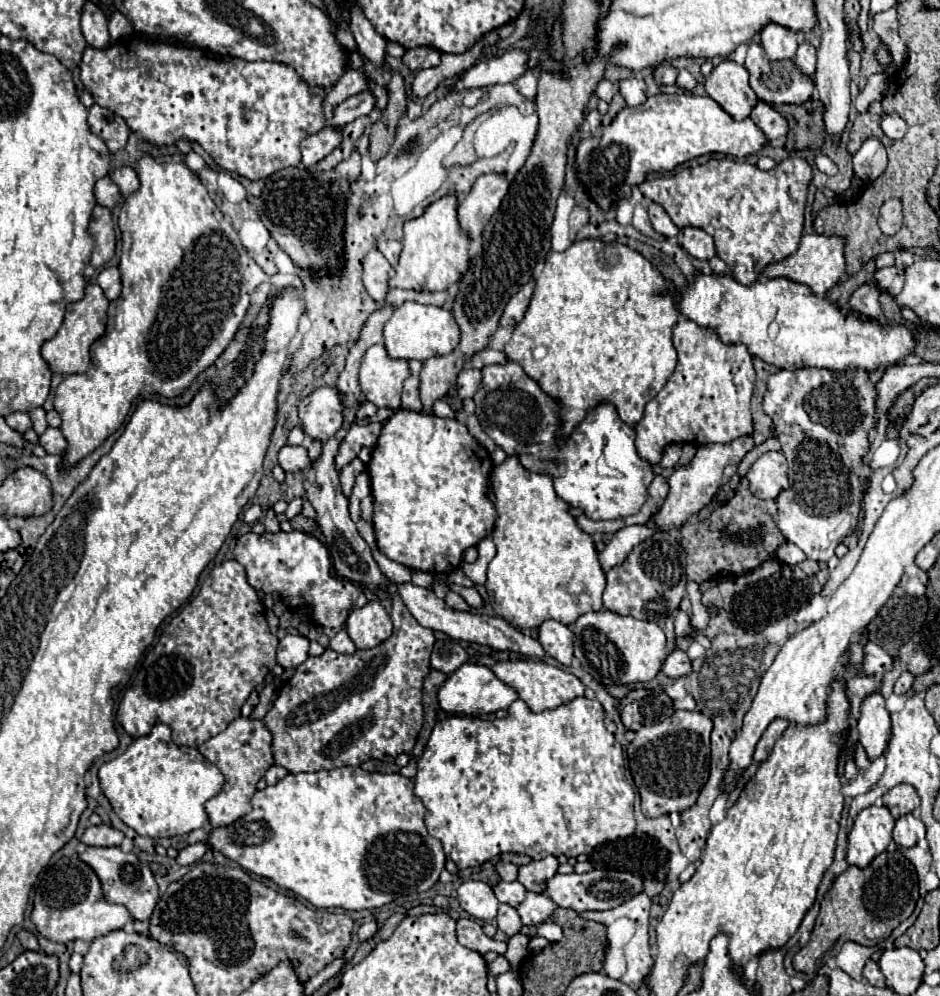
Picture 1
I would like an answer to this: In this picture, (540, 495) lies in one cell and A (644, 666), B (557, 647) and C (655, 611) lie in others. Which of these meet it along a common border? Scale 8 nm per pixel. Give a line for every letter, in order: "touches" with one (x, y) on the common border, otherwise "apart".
A: touches (586, 613)
B: touches (556, 620)
C: touches (603, 590)

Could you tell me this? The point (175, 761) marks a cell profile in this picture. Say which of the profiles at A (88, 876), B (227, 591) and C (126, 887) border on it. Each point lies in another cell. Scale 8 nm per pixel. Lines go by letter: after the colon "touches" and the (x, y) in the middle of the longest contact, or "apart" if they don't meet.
A: apart
B: touches (170, 734)
C: apart

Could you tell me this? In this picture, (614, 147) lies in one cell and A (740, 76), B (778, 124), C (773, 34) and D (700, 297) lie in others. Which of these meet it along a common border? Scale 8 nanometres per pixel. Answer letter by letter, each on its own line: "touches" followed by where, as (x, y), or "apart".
A: touches (725, 110)
B: touches (759, 127)
C: apart
D: apart

